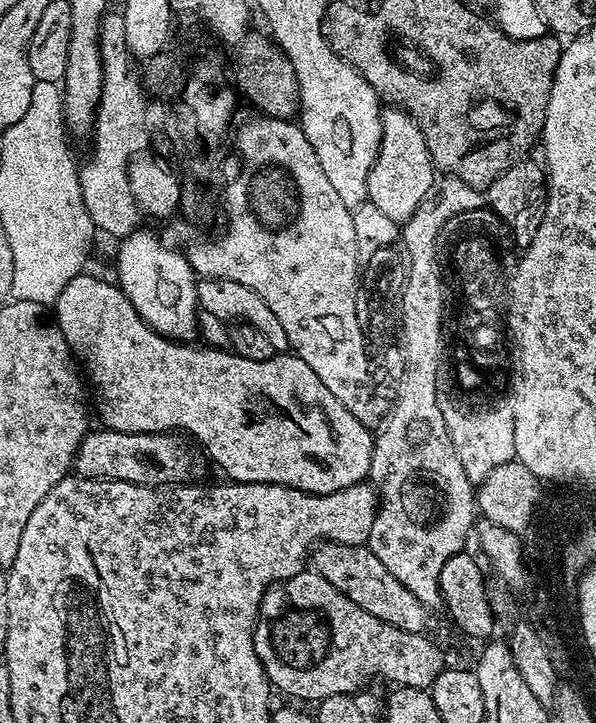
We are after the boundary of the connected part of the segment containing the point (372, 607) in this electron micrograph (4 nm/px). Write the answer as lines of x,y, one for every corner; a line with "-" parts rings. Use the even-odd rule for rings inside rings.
321,542
312,549
310,553
311,571
317,572
330,586
342,590
354,602
354,606
362,606
366,614
374,614
374,618
382,618
390,626
398,626
398,630
407,632
424,632
427,629
428,616
430,610
378,558
367,546
359,544
358,546
346,546
345,544
330,544

